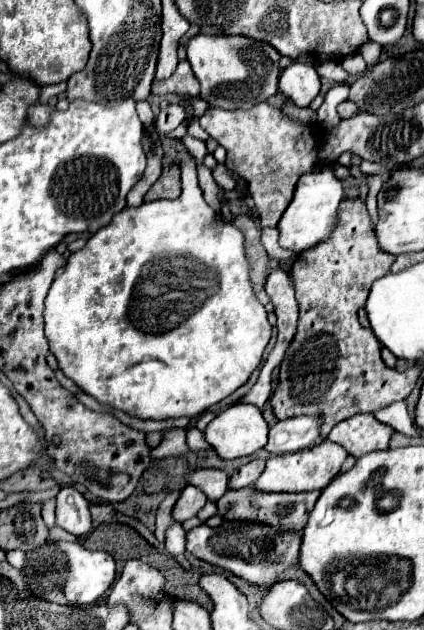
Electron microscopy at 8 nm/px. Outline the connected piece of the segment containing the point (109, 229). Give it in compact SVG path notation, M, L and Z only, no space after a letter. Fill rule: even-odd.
M177 139L177 159L179 159L181 171L185 171L185 185L183 185L181 197L175 201L151 201L151 203L143 203L139 207L125 207L121 213L117 213L117 217L113 217L113 221L105 229L95 233L81 251L73 253L67 259L63 273L53 279L49 295L45 299L45 337L49 339L51 353L57 357L59 369L63 367L65 377L75 381L83 391L87 391L95 399L103 401L105 391L107 391L107 383L105 383L107 377L113 377L113 375L125 371L119 370L124 364L123 360L111 359L111 353L135 353L137 357L133 361L159 359L159 361L171 365L171 371L175 371L175 375L177 375L177 377L173 377L173 381L177 381L179 389L181 389L181 393L177 393L177 411L175 411L175 405L171 405L173 411L167 415L167 419L169 417L201 415L211 405L215 405L215 403L223 401L225 397L229 397L231 393L235 393L241 385L245 385L249 381L251 373L261 363L261 355L263 355L263 351L271 339L271 325L267 321L267 311L259 303L259 299L255 297L251 281L249 281L249 261L245 257L241 231L237 227L233 227L231 223L221 221L219 213L213 211L205 203L203 193L201 193L199 183L197 183L197 165L191 161L191 155L187 153L187 149L183 147L183 143L179 139Z

